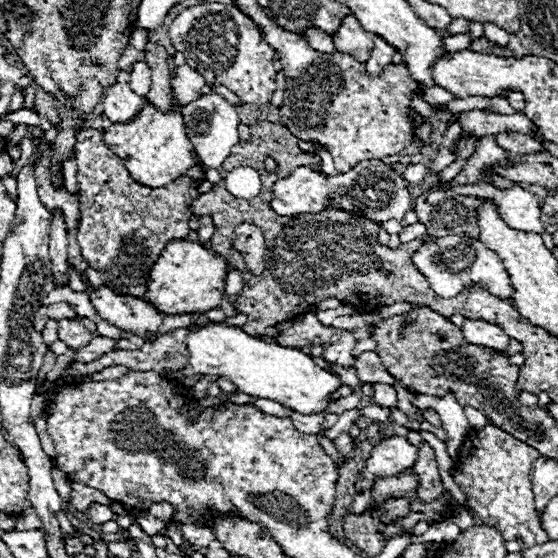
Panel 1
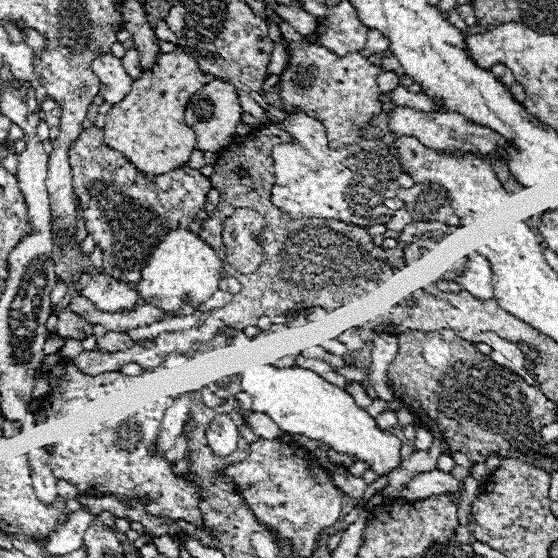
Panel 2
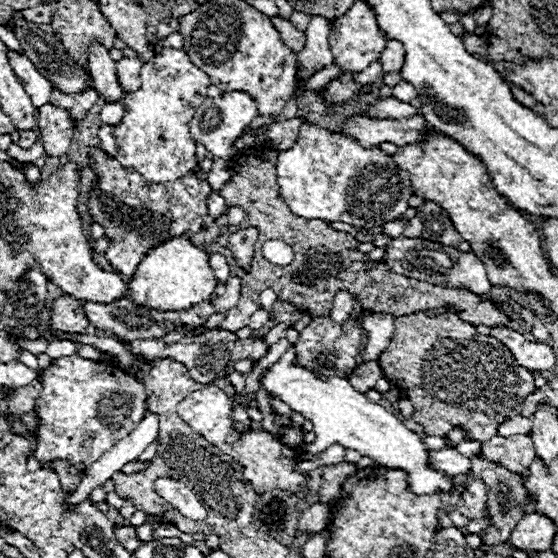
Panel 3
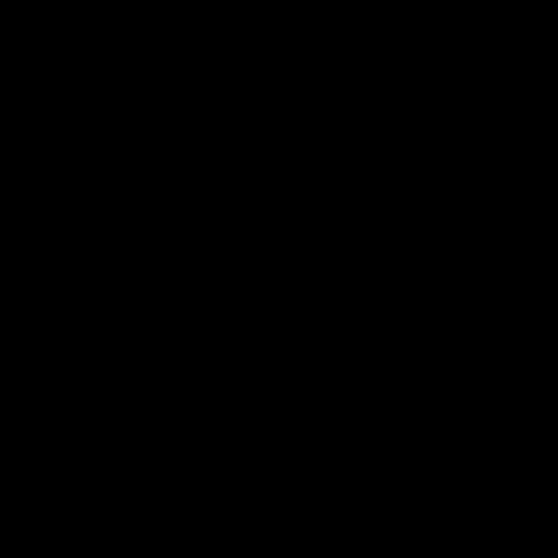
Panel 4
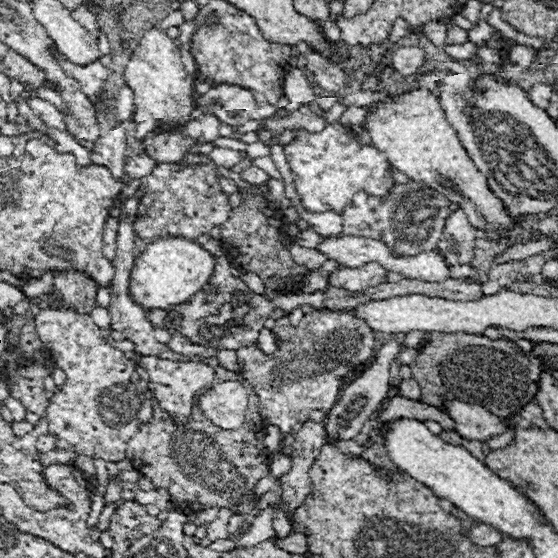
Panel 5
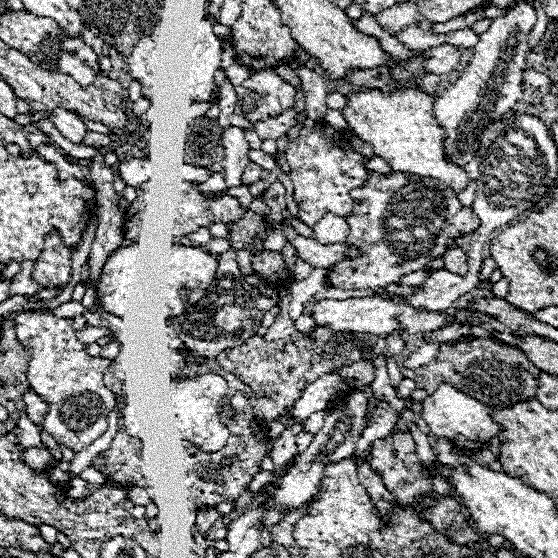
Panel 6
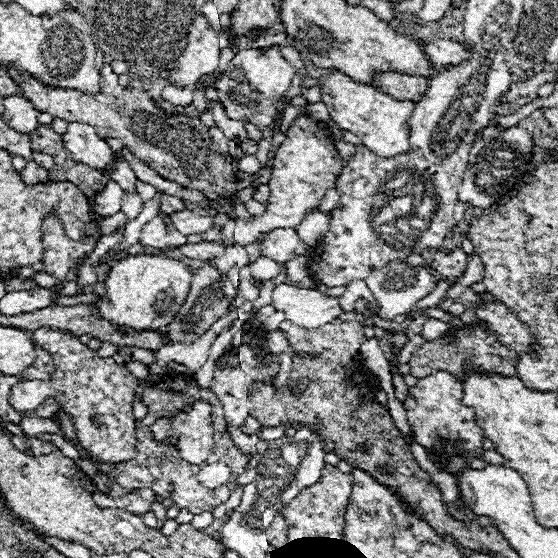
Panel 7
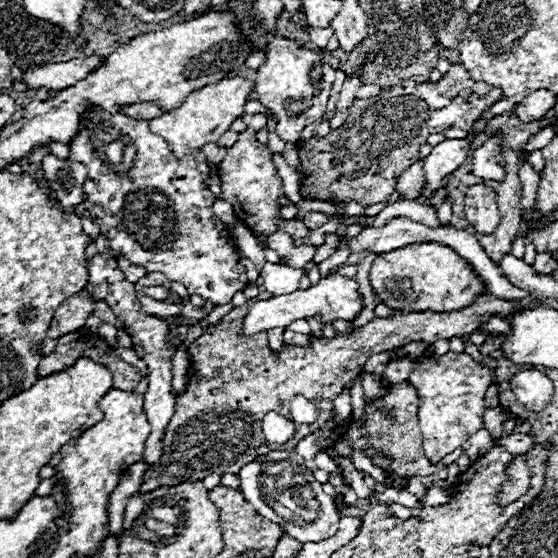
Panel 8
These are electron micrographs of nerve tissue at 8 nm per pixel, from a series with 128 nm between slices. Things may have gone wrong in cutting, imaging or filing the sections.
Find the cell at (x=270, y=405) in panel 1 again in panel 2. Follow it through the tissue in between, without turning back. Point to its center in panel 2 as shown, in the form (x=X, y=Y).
(x=265, y=428)

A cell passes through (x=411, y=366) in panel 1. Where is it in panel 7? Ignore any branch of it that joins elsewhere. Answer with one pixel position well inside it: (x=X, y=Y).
(x=460, y=351)

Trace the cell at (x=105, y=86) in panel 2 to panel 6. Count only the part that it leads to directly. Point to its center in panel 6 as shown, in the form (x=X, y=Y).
(x=42, y=1)

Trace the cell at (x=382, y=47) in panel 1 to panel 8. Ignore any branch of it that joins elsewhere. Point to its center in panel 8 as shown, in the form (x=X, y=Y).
(x=58, y=77)

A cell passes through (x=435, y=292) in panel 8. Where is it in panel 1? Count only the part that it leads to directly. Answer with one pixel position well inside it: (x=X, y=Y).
(x=188, y=279)

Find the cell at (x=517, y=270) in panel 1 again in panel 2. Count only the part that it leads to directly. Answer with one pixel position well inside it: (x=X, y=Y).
(x=526, y=287)

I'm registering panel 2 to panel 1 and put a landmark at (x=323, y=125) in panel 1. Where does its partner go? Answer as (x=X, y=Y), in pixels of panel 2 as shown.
(x=313, y=111)

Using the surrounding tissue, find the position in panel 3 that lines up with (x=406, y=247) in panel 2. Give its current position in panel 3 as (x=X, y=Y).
(x=404, y=249)

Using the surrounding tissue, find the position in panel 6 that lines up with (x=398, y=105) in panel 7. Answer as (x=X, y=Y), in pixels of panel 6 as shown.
(x=408, y=116)

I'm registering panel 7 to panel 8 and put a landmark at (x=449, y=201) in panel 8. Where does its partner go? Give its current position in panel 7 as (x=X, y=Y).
(x=109, y=212)

